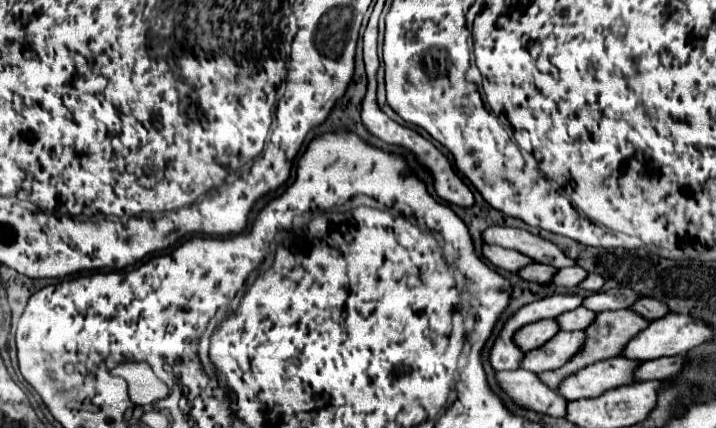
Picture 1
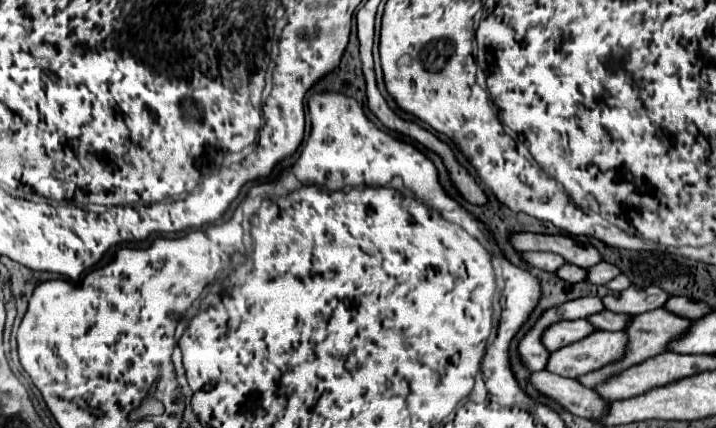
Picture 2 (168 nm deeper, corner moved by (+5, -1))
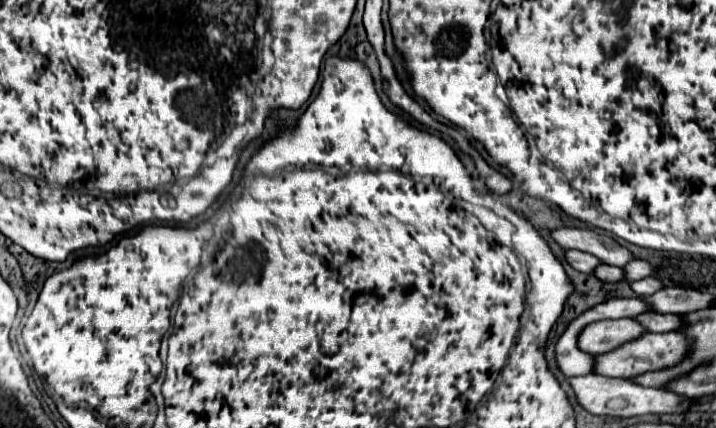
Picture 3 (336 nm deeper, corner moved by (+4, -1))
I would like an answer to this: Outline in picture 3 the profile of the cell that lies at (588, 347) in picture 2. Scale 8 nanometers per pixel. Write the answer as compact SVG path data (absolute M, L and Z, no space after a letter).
M644 332L636 340L626 342L622 346L618 346L616 350L596 354L594 372L602 374L602 376L610 376L610 378L630 378L630 376L644 374L648 370L660 370L660 368L672 366L672 364L680 362L684 358L684 354L686 354L686 338L682 334L678 334L678 332L664 332L664 334Z

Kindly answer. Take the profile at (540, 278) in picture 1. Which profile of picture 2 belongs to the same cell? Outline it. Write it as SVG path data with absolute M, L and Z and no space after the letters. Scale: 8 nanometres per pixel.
M565 264L557 270L557 276L563 278L565 282L583 282L583 280L587 280L587 270L579 268L575 264Z

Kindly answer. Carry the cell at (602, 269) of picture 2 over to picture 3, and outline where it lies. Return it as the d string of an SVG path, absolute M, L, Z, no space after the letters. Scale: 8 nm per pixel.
M630 260L628 266L624 266L622 270L624 270L624 280L626 280L626 282L640 280L640 278L644 278L644 276L650 276L650 272L652 272L650 264L644 262L644 260Z

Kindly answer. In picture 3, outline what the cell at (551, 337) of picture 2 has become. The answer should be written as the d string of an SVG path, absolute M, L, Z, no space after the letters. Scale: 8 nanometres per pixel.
M632 318L624 320L600 320L588 324L578 336L578 348L588 354L602 354L614 350L616 346L630 342L646 332L638 322Z

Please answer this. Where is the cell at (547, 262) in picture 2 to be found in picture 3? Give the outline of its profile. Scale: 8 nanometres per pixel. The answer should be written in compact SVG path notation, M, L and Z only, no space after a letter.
M566 250L564 256L566 256L568 266L572 266L572 268L578 270L578 272L586 272L586 274L592 274L594 266L600 264L598 258L590 256L590 254L586 254L586 252L580 252L580 250Z

